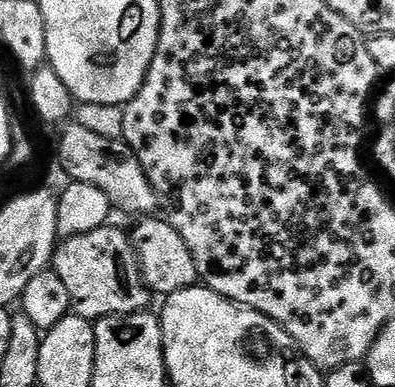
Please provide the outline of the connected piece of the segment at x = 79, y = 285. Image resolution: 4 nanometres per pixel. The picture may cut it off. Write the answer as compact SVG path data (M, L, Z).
M113 227L64 237L53 249L51 271L59 274L59 279L67 286L67 295L71 298L69 306L74 316L96 322L104 316L144 312L150 307L151 293L141 276L141 265L133 253L130 233Z

